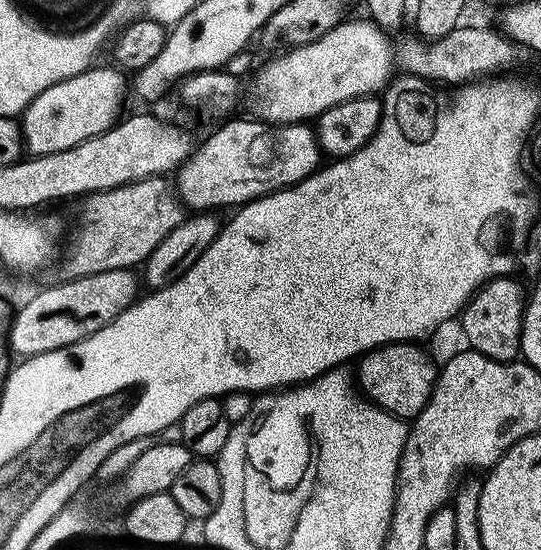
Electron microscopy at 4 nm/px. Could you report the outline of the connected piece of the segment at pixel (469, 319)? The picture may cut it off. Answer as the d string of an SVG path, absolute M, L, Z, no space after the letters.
M511 276L488 277L461 311L466 345L498 362L516 361L523 345L525 290L523 294L522 284L514 281L517 280Z

